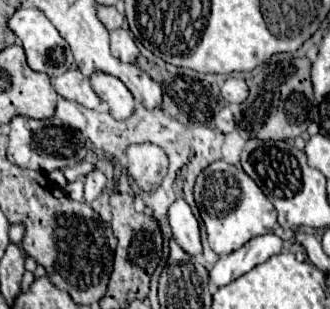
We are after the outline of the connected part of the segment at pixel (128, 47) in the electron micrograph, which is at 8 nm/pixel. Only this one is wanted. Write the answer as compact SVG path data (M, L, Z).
M125 28L111 30L111 52L121 62L135 62L139 56L139 50L131 38L131 34Z

